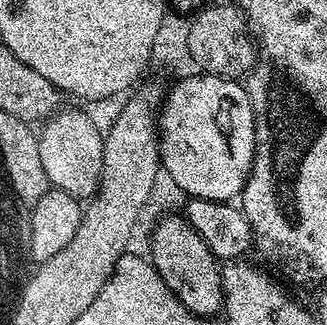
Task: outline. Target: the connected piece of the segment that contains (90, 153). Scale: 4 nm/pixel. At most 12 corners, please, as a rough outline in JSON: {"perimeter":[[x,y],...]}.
{"perimeter":[[60,110],[38,133],[50,187],[99,190],[104,133]]}

